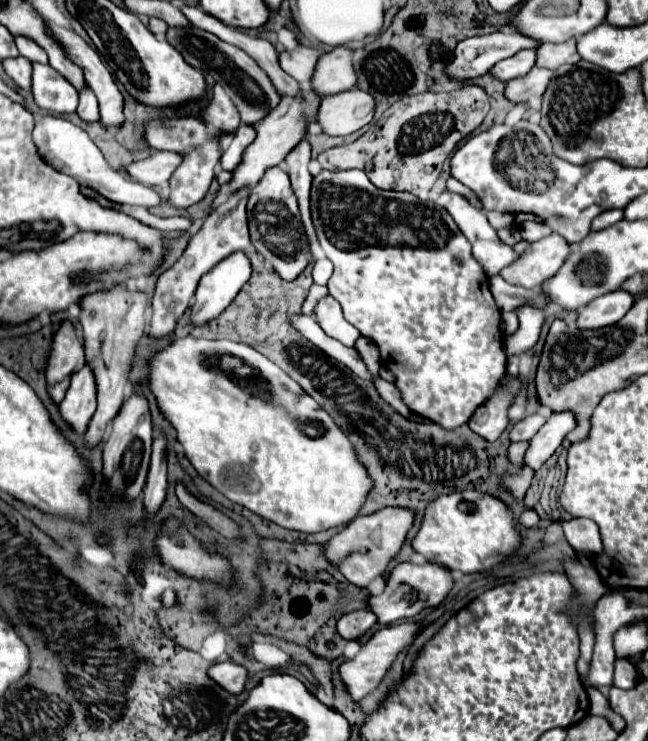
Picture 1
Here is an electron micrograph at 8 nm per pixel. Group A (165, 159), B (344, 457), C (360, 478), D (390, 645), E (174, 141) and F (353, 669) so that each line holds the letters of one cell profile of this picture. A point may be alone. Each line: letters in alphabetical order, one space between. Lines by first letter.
A
B C
D F
E

